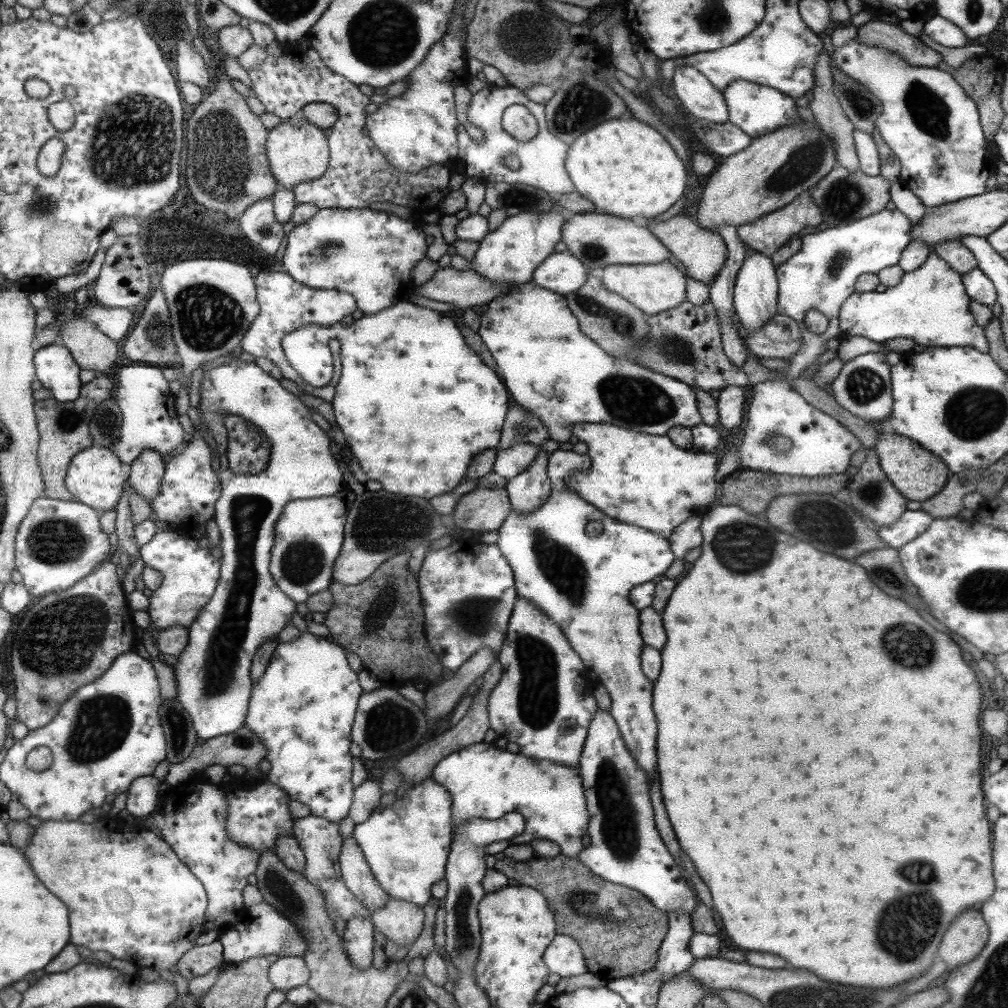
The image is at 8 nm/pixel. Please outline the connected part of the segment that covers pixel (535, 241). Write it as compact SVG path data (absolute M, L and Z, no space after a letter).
M524 212L506 217L496 230L488 233L480 242L468 268L484 276L490 284L524 284L534 279L535 270L555 252L555 247L563 240L564 212L536 214Z

